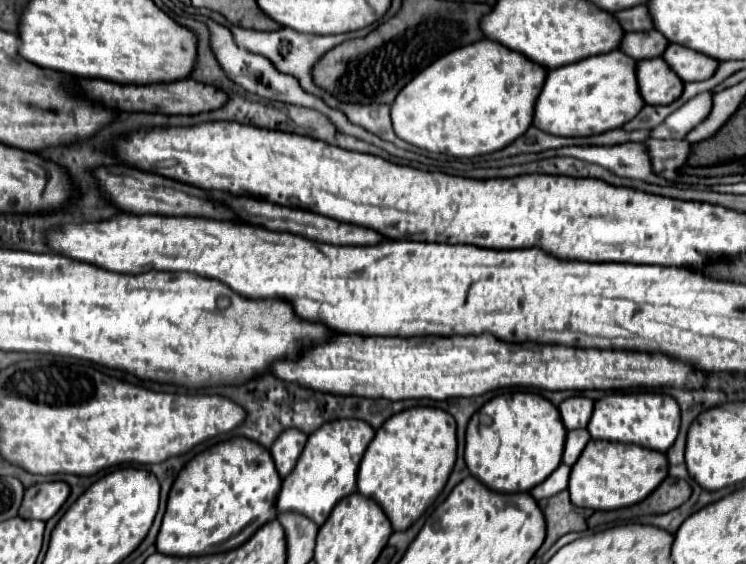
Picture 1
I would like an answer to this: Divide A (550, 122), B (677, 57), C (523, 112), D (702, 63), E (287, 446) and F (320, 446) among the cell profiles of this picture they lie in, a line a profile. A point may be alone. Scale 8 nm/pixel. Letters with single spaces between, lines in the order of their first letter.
A
B D
C
E
F

